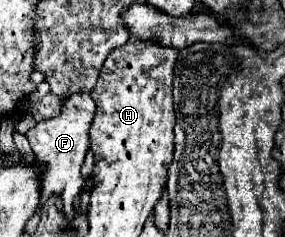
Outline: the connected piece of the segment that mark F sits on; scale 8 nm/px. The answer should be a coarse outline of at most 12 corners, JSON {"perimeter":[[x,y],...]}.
{"perimeter":[[71,94],[57,118],[27,132],[43,164],[41,202],[63,214],[87,186],[81,176],[95,102]]}

